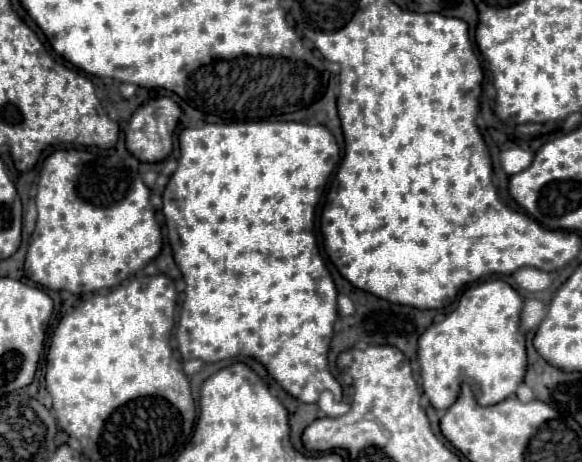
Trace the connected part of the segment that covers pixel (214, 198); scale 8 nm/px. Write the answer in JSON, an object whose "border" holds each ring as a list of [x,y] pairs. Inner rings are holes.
{"border":[[[240,122],[240,124],[204,124],[198,128],[186,128],[180,132],[180,160],[178,168],[172,174],[166,190],[164,190],[164,206],[162,212],[166,216],[166,228],[170,246],[174,252],[174,260],[184,276],[186,282],[186,298],[180,310],[180,322],[178,322],[178,350],[182,360],[202,360],[202,362],[218,362],[226,358],[256,358],[266,366],[272,378],[280,382],[280,386],[298,398],[300,402],[318,402],[322,390],[330,390],[334,394],[334,400],[342,400],[342,386],[340,382],[330,374],[328,370],[328,348],[334,334],[334,322],[338,318],[336,310],[336,286],[332,280],[330,270],[326,268],[316,238],[314,238],[314,214],[316,204],[320,202],[324,194],[324,186],[328,182],[328,176],[340,162],[340,146],[332,132],[326,126],[320,124],[302,124],[302,122]],[[182,214],[182,224],[172,230],[172,216]]]}

